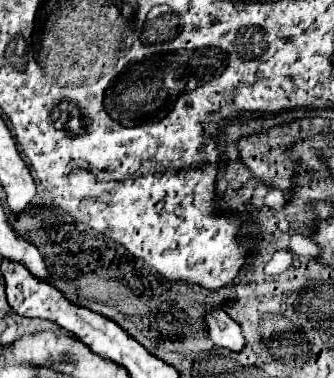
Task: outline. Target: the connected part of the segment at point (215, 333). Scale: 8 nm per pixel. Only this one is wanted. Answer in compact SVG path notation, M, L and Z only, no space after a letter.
M212 308L210 312L206 312L204 324L206 324L208 336L216 346L224 346L234 352L242 350L244 336L240 332L240 326L222 308Z

